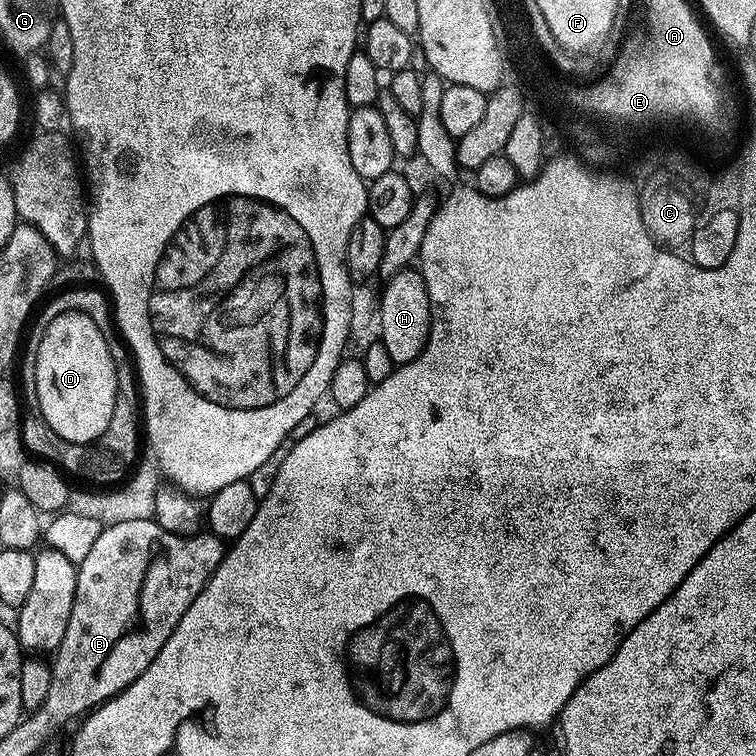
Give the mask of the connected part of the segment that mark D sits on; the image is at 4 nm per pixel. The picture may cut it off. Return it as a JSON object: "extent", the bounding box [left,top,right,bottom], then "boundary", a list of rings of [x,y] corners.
{"extent":[36,313,116,444],"boundary":[[[72,313],[61,320],[52,320],[52,328],[46,328],[44,333],[46,338],[42,345],[40,370],[36,379],[36,404],[42,410],[42,414],[48,415],[48,420],[52,420],[52,428],[56,432],[60,432],[60,436],[68,436],[68,440],[85,440],[86,443],[93,444],[106,430],[106,426],[110,426],[110,418],[116,409],[116,367],[114,366],[114,358],[110,358],[110,350],[105,348],[102,334],[97,332],[94,322],[87,314]]]}

